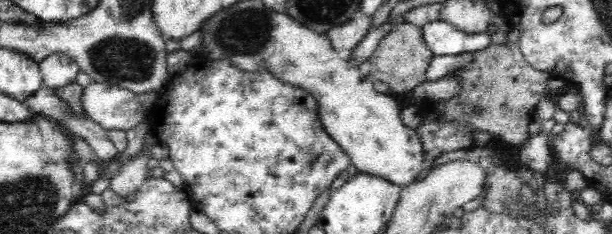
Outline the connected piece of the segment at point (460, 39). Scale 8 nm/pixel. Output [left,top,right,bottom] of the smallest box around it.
[420,19,492,56]

